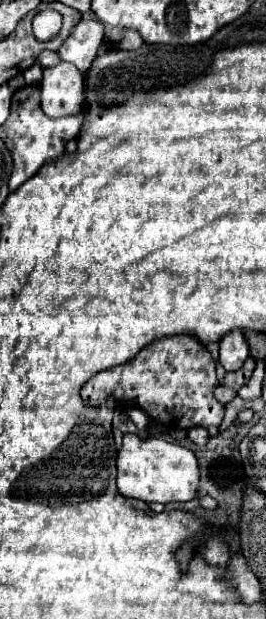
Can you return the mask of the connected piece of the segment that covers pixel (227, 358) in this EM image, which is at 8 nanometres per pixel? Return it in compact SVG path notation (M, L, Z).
M234 329L222 337L218 361L226 371L238 371L248 357L250 357L248 343L240 329Z

